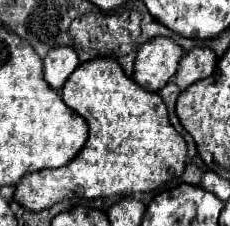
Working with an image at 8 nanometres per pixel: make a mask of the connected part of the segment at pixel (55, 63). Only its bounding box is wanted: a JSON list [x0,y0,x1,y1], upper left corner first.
[45,47,79,89]

